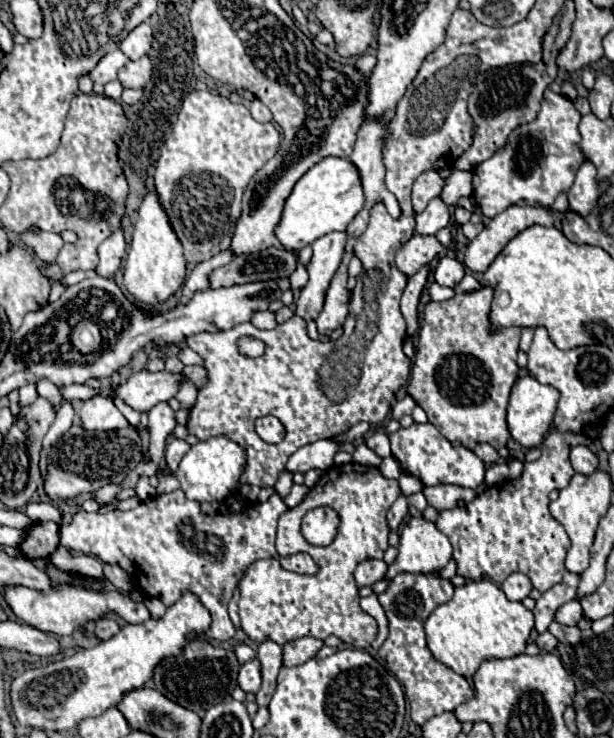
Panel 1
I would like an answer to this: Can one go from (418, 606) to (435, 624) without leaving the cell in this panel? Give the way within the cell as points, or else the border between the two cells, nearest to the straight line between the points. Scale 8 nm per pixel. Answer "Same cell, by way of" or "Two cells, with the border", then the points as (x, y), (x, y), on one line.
Two cells, with the border (456, 588), (454, 589), (453, 597), (448, 602), (445, 602), (445, 604), (437, 606), (424, 623), (427, 646), (431, 654), (439, 662), (443, 663)

